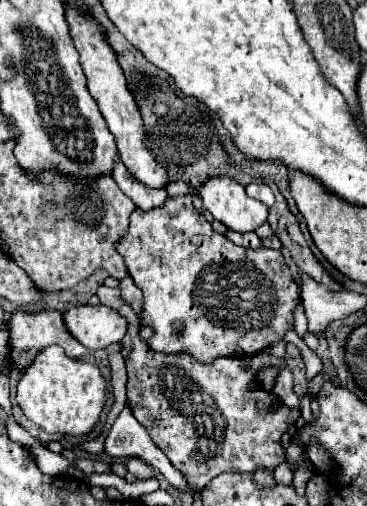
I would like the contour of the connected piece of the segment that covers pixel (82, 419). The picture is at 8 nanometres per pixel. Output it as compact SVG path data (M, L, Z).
M62 347L42 349L32 365L24 371L24 377L18 383L16 401L22 407L24 415L42 427L46 433L70 433L84 435L94 429L104 407L106 381L100 375L98 367L80 359L70 359L64 355Z

